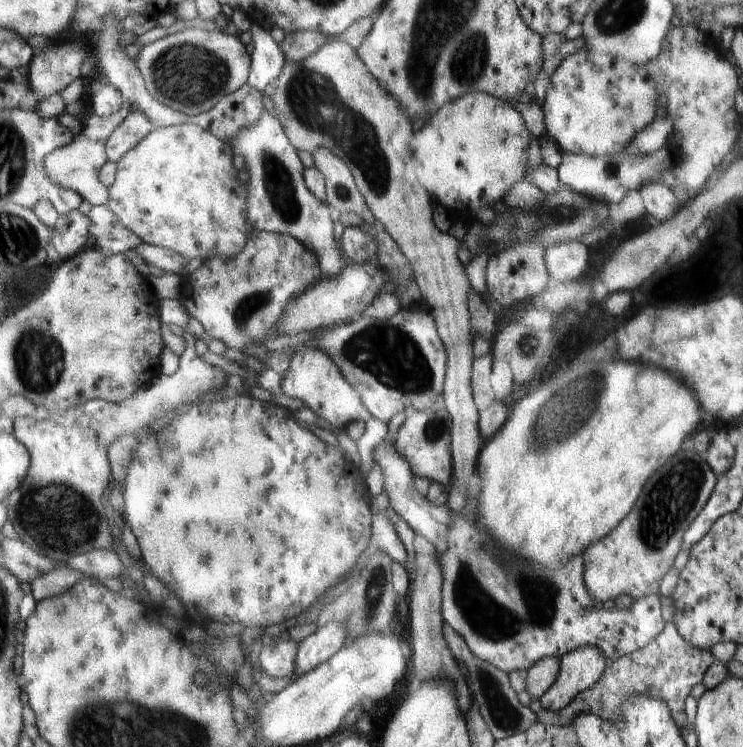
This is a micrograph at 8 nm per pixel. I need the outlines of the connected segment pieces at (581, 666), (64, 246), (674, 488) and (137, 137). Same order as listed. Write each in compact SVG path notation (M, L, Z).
M581 646L561 657L557 679L538 698L538 708L558 712L570 705L583 690L596 685L605 672L602 651L600 647Z
M78 209L60 217L53 230L53 244L64 260L91 244L89 226L89 218Z
M680 450L672 462L666 462L656 470L648 480L644 498L636 502L632 518L628 518L608 542L597 542L582 554L587 591L598 606L621 594L629 594L634 599L656 595L663 602L665 622L673 622L675 606L670 598L660 595L660 581L672 568L682 548L684 533L710 500L716 484L718 476L711 465L703 456L690 450Z
M133 108L128 116L112 131L106 141L108 161L117 163L128 151L131 151L151 130L149 118Z

